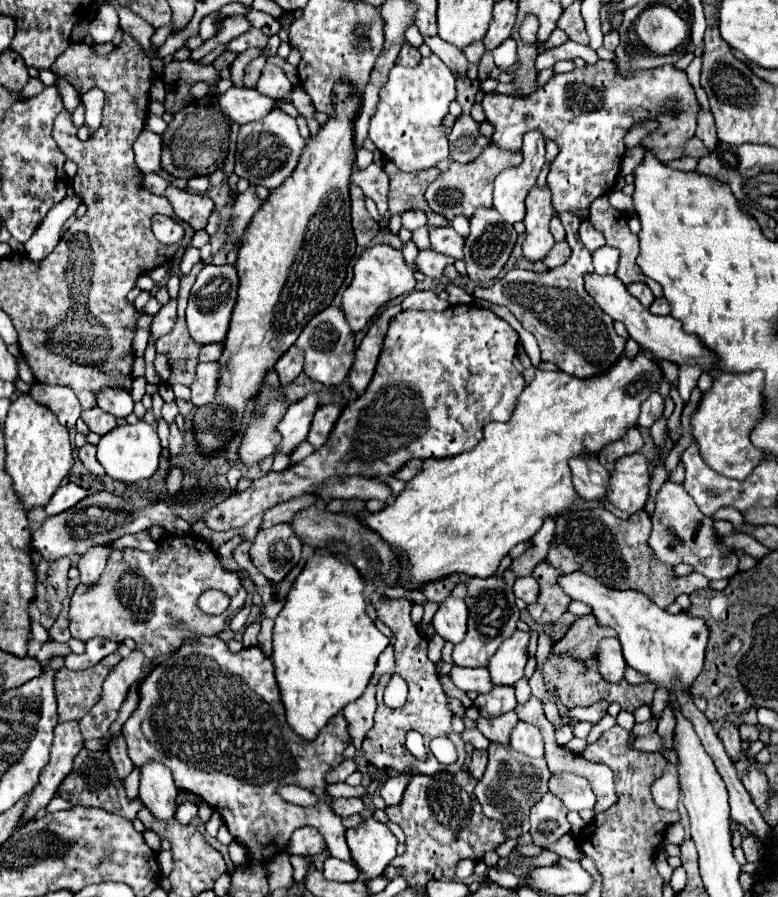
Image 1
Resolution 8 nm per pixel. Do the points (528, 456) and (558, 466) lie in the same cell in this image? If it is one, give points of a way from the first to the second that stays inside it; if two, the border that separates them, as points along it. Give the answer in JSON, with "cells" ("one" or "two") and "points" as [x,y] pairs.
{"cells":"one","points":[[526,465],[556,478]]}

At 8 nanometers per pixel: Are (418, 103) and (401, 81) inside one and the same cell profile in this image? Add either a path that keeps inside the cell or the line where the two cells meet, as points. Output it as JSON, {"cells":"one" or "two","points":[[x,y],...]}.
{"cells":"one","points":[[412,106],[401,96]]}

